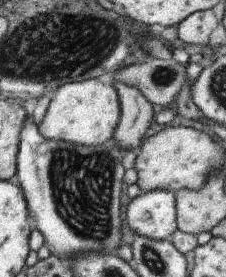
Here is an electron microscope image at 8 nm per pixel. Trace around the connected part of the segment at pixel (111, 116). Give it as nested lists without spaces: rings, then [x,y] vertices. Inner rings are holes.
[[[96,79],[66,83],[50,95],[50,103],[37,127],[44,139],[64,141],[78,146],[104,144],[112,137],[120,117],[120,108],[114,86],[101,84]]]

